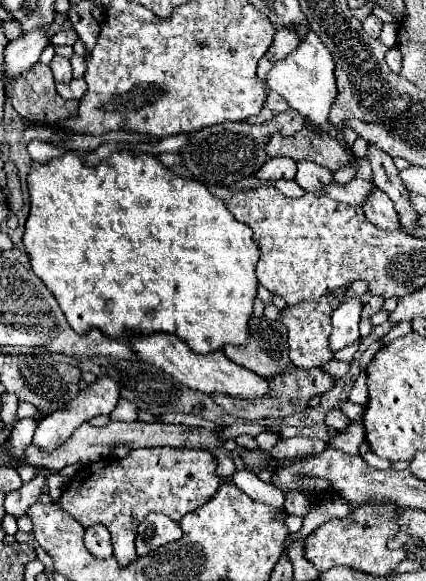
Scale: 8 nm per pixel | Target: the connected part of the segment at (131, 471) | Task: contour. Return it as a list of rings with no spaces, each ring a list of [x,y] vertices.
[[[143,447],[133,449],[125,459],[109,457],[81,467],[59,497],[59,507],[73,515],[83,527],[101,523],[113,537],[113,555],[121,565],[137,559],[135,535],[139,523],[151,513],[159,511],[181,521],[183,515],[207,503],[217,487],[215,473],[217,459],[203,449],[175,449],[175,447]]]

